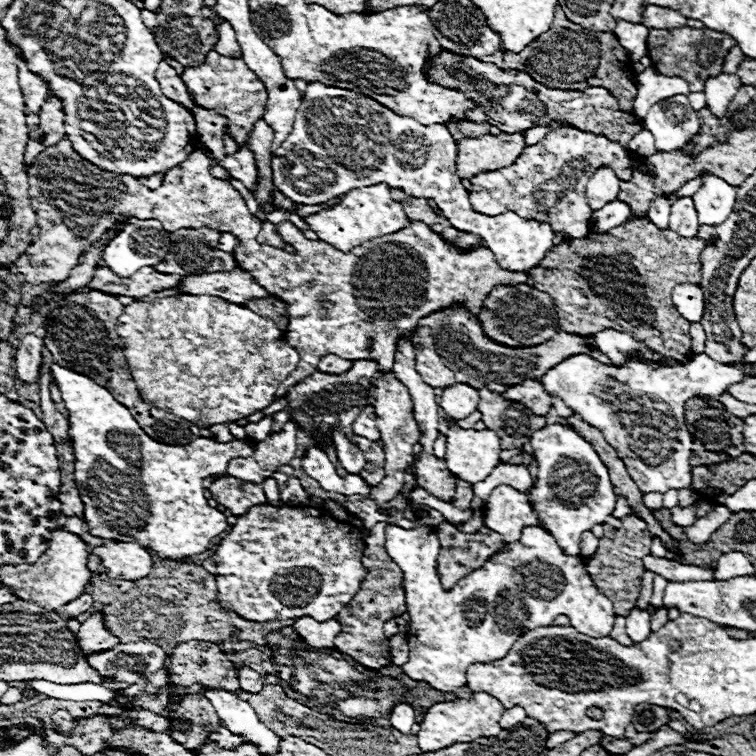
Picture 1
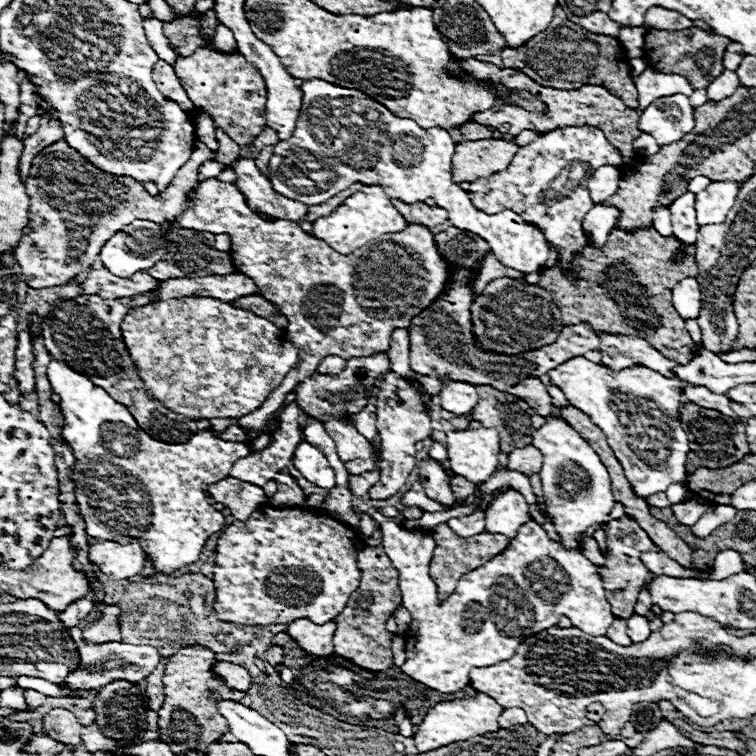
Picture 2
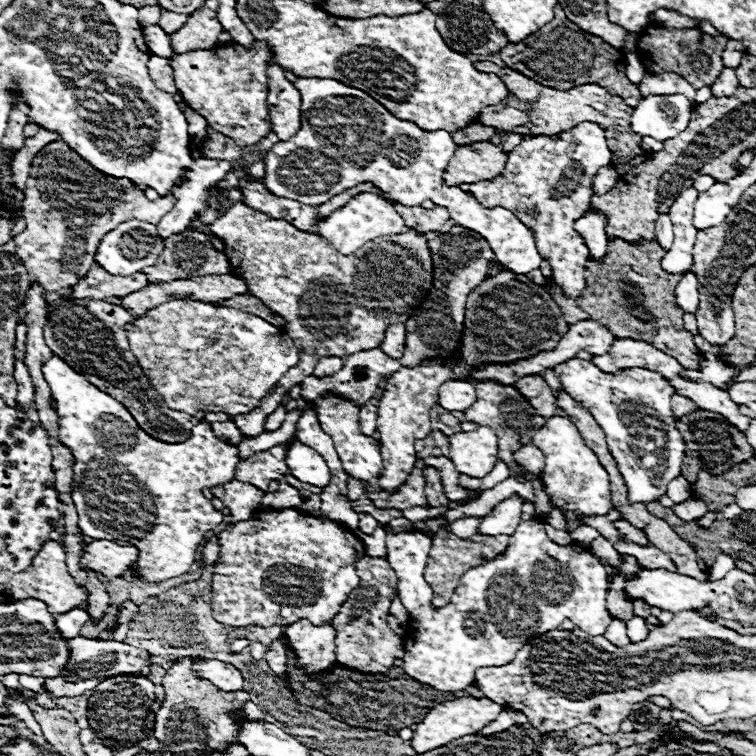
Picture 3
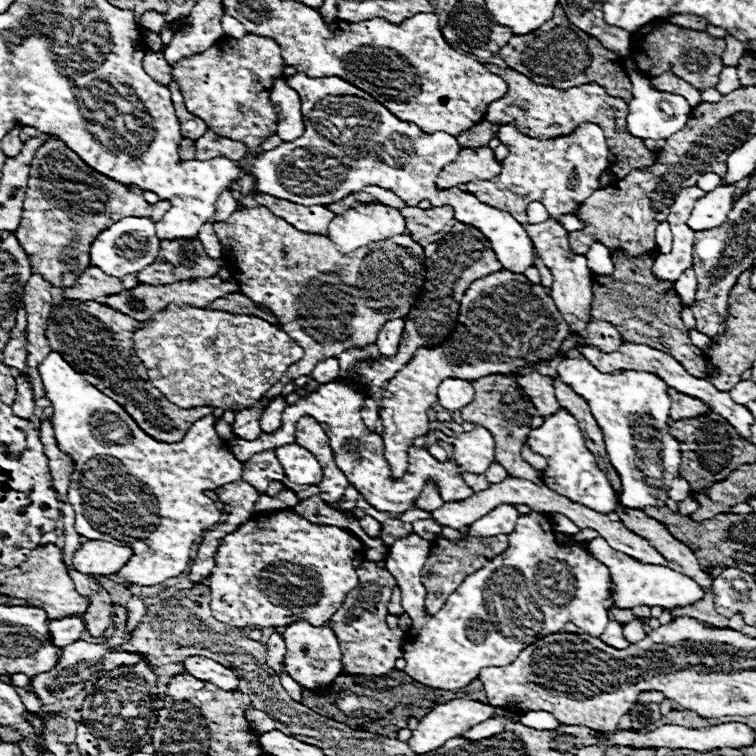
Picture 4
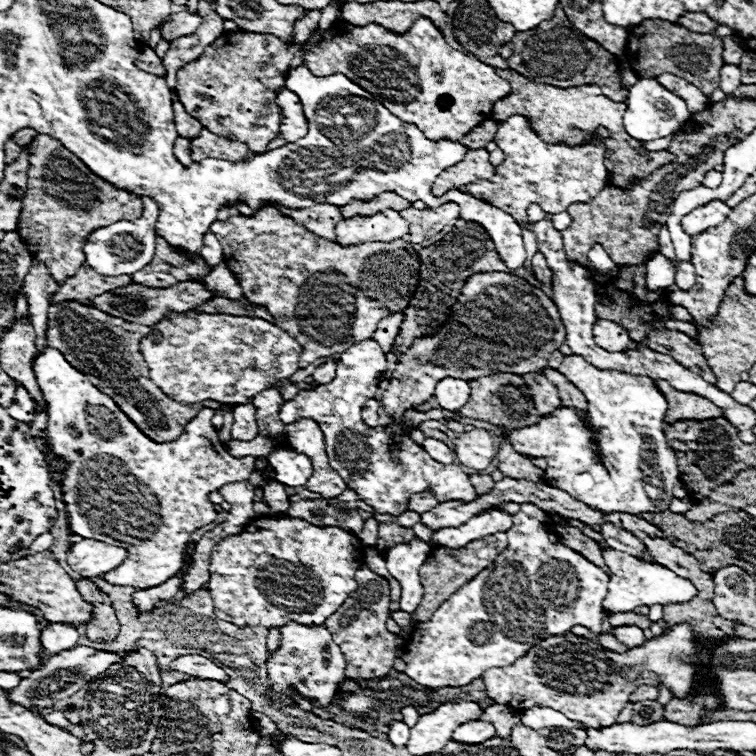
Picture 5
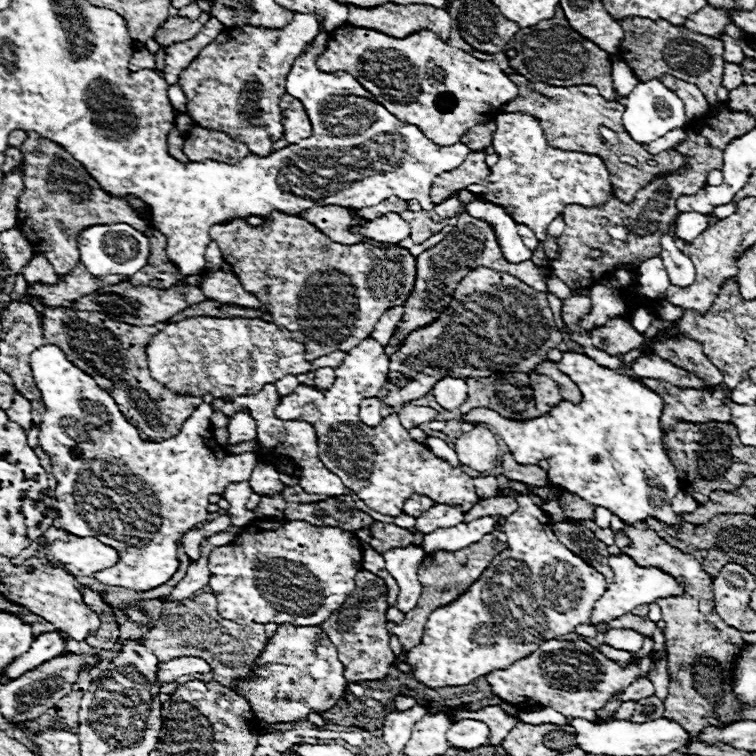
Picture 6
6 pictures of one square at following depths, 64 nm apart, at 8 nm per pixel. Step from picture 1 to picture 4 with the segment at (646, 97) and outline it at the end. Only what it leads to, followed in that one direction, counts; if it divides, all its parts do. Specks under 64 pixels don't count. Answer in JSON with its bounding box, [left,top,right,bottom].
[650,72,702,108]

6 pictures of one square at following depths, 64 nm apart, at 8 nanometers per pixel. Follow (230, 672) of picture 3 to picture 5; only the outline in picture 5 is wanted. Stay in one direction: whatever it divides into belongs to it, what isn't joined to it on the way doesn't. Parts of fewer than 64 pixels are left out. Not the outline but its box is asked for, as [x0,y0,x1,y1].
[170,654,230,682]

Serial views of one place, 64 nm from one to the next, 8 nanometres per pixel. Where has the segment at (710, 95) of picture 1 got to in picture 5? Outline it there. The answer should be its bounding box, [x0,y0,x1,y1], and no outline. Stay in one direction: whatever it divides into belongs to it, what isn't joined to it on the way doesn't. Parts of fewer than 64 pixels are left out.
[720,64,740,94]

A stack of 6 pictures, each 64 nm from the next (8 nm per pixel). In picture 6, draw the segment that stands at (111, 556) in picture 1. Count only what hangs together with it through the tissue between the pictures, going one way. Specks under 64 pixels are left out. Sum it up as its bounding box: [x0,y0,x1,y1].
[46,536,120,576]

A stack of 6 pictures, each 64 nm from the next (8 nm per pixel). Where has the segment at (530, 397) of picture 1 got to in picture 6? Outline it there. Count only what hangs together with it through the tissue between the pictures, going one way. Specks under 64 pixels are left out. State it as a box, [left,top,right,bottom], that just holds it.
[528,374,562,414]

